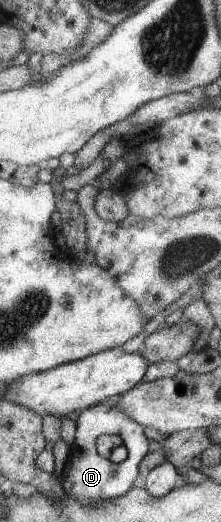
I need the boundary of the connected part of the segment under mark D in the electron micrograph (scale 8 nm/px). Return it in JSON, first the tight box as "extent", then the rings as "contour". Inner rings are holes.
{"extent":[64,401,149,505],"contour":[[[111,401],[101,402],[79,414],[75,443],[71,448],[71,465],[64,483],[64,490],[81,503],[95,505],[101,500],[118,498],[131,487],[133,479],[140,473],[140,462],[147,454],[149,441],[143,435],[143,426],[126,418],[121,406]],[[104,434],[117,434],[126,447],[126,457],[119,463],[109,461],[97,453],[97,439]]]}

